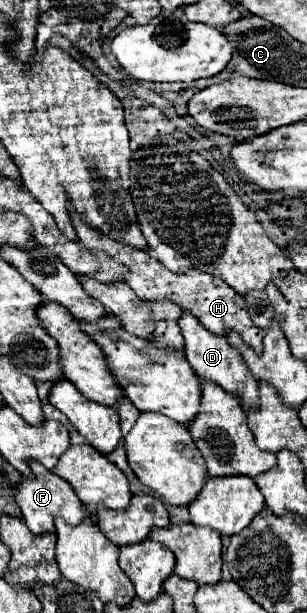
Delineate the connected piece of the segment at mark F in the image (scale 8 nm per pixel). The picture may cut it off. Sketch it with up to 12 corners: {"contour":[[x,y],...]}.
{"contour":[[46,467],[22,477],[18,505],[36,535],[84,521],[74,489]]}

